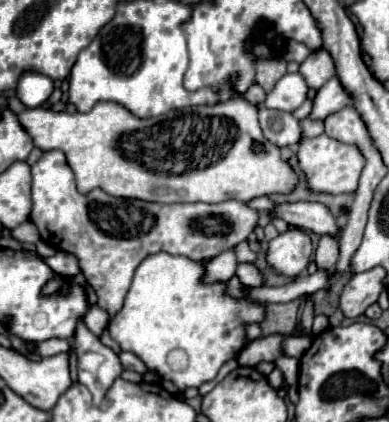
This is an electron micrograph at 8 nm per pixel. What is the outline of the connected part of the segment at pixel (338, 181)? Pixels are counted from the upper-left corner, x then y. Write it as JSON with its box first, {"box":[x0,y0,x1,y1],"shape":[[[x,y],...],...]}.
{"box":[298,134,366,194],"shape":[[[326,134],[316,138],[302,138],[298,148],[300,168],[308,176],[308,184],[314,192],[328,192],[328,194],[350,194],[356,192],[360,172],[366,164],[362,150],[356,150],[352,144],[342,144],[338,140],[330,140]]]}

